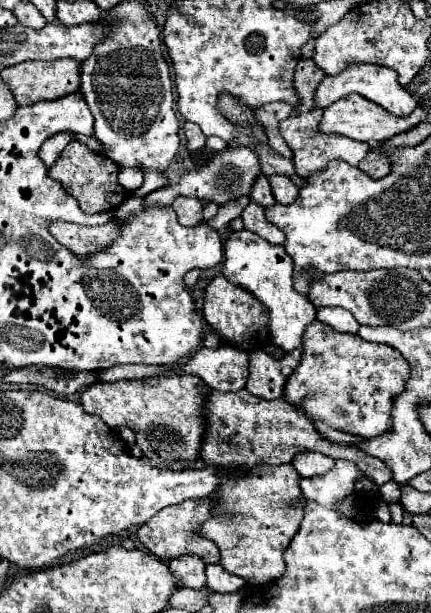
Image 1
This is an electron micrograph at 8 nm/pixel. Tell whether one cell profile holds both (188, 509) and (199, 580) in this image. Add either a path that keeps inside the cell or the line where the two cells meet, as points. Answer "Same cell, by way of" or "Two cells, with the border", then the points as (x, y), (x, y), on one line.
Two cells, with the border (168, 563), (171, 558), (178, 558), (183, 554), (196, 554), (199, 555), (199, 558), (203, 559), (206, 565)

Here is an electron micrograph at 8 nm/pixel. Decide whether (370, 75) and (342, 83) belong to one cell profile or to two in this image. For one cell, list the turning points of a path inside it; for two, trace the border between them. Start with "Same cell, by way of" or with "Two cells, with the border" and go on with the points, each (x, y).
Same cell, by way of (346, 76)

